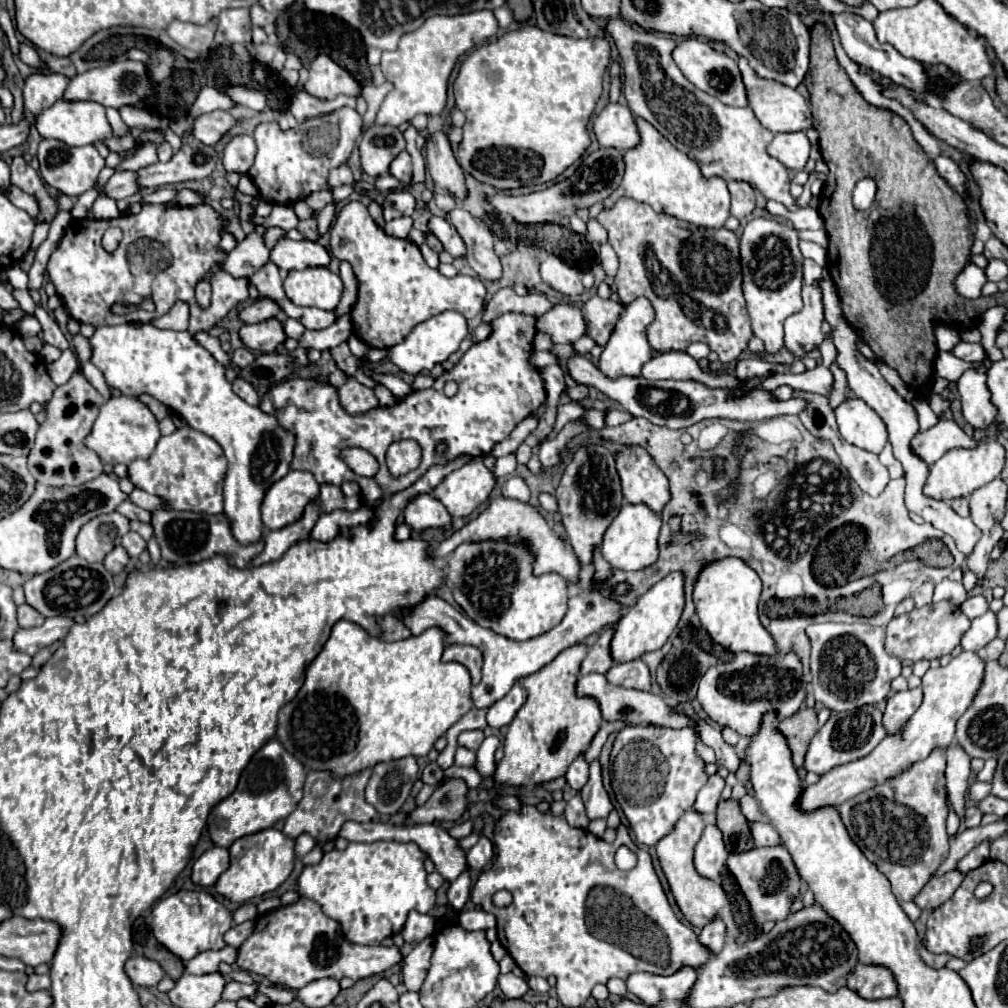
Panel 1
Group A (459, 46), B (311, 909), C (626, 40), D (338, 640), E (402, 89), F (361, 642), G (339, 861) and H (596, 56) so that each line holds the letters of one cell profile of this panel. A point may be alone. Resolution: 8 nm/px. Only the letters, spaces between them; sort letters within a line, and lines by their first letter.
A E
B
C
D F
G
H

